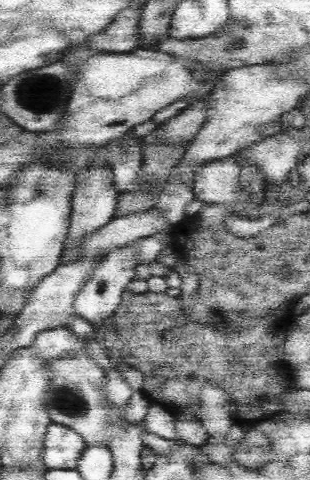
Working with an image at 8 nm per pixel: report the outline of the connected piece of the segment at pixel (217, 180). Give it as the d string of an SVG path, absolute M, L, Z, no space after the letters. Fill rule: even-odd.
M227 156L221 160L205 162L195 172L195 200L201 200L205 204L219 204L223 208L231 208L231 212L237 216L241 206L239 202L245 202L245 196L239 194L243 190L239 184L243 164L237 156Z

